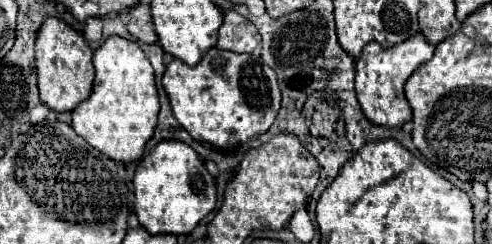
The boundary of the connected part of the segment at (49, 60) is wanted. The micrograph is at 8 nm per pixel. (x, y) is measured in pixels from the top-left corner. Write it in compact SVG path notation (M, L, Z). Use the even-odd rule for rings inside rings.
M45 18L39 38L35 40L35 68L41 102L55 112L71 112L79 102L83 102L93 88L95 70L91 56L93 50L79 32L59 18Z

